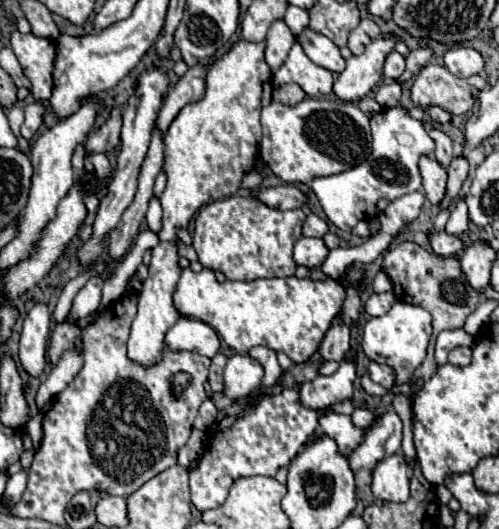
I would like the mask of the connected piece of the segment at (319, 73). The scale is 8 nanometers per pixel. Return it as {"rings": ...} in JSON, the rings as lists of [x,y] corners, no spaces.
{"rings":[[[294,43],[286,63],[273,75],[273,88],[287,83],[298,83],[308,97],[324,97],[332,93],[334,77],[328,69],[314,65],[306,53],[302,51],[300,43]]]}

